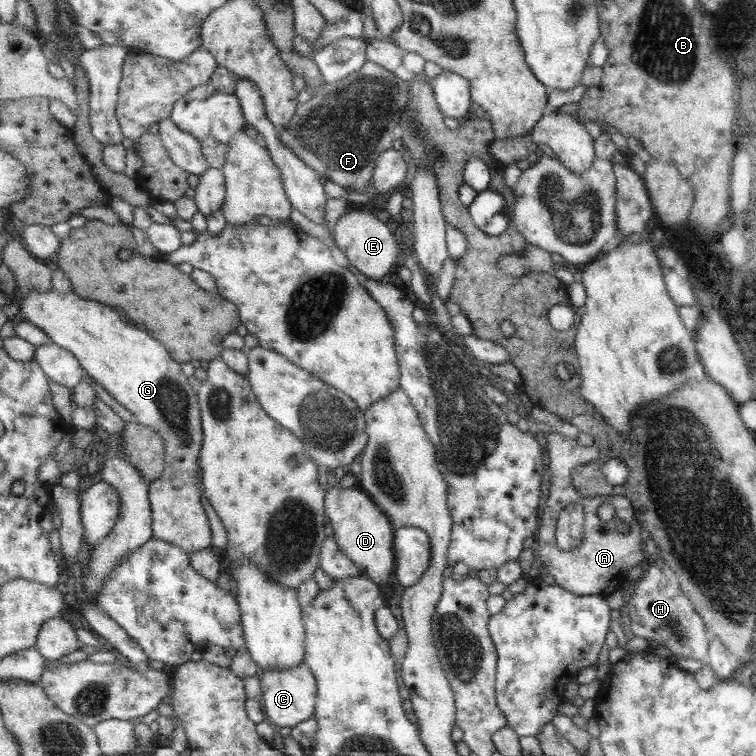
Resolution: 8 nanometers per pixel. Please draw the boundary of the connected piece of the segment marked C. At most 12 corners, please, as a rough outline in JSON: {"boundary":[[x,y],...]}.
{"boundary":[[306,662],[263,670],[262,710],[293,728],[314,717],[318,682]]}

